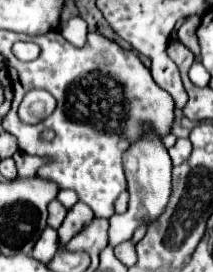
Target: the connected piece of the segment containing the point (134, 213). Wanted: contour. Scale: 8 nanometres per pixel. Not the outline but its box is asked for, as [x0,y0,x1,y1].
[109,134,173,246]

